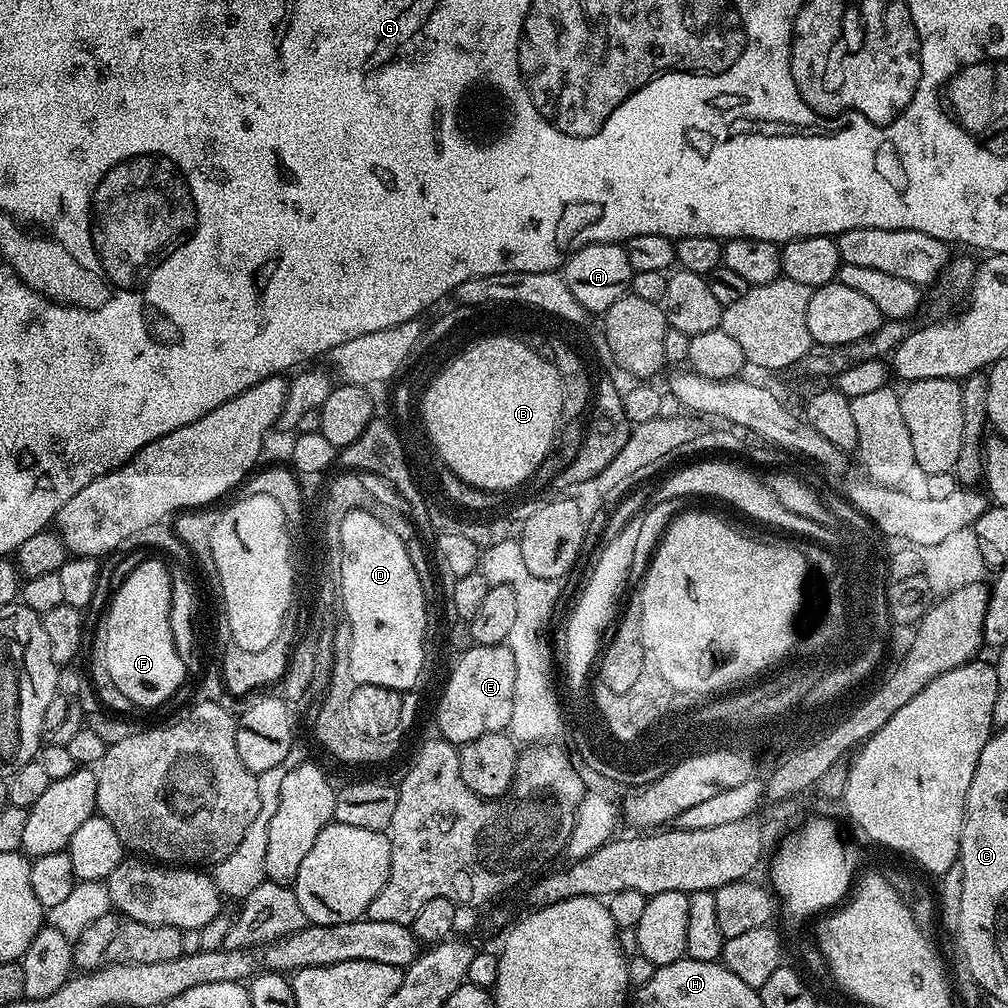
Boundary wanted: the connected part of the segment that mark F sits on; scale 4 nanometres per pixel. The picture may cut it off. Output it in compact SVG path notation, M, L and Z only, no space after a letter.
M144 560L134 565L128 577L117 586L108 604L108 613L104 616L104 637L100 640L99 659L106 674L110 674L110 682L114 682L116 689L132 706L137 704L140 708L156 708L166 703L186 679L186 671L171 634L171 578L169 565L164 565L160 560Z

